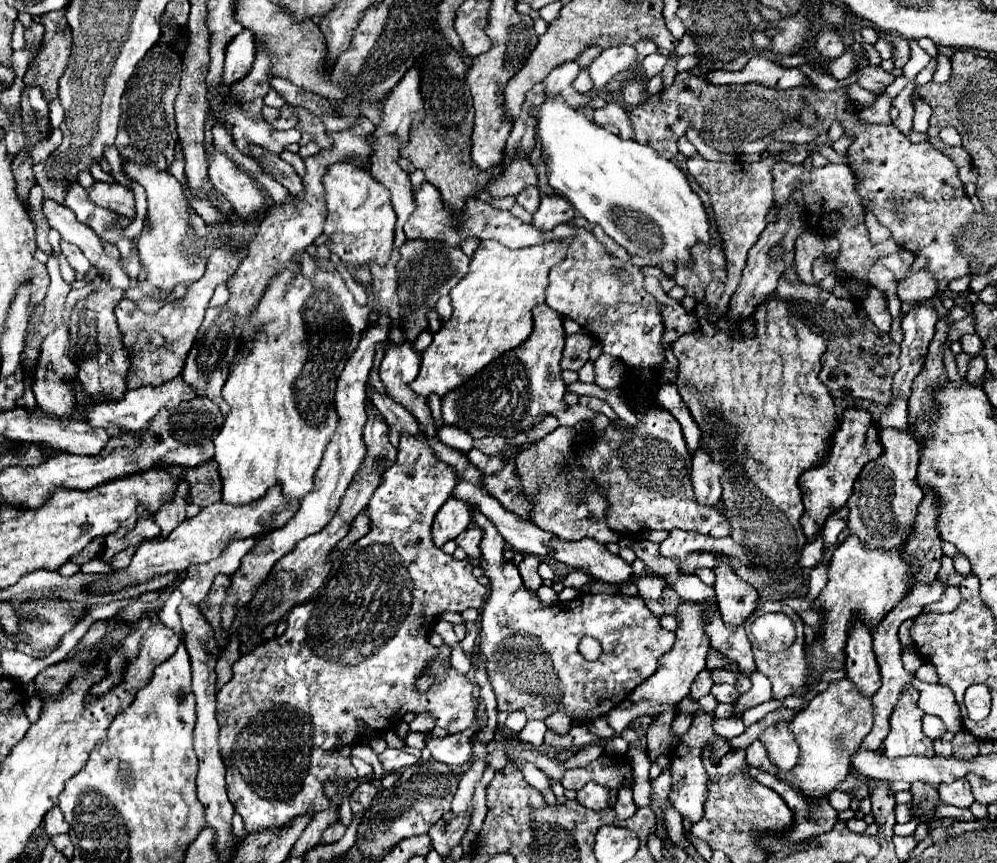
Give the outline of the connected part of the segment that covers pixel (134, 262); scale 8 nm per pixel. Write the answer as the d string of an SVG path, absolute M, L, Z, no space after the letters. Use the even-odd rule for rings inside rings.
M139 236L133 238L133 252L131 252L131 256L119 260L119 262L123 262L123 270L127 270L127 274L131 274L131 284L133 284L133 286L135 286L135 282L137 282L137 278L139 278L139 272L141 272L141 260L139 260L139 256L137 256L137 252L135 252L135 242L137 242L137 240L139 240Z

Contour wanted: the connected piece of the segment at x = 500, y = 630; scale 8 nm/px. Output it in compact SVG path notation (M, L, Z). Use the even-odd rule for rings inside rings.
M473 508L471 516L473 522L483 530L481 570L489 578L489 596L481 610L483 624L479 650L485 658L487 676L497 696L497 710L523 710L529 720L545 720L553 712L563 710L575 724L587 724L619 706L631 694L631 690L635 690L635 686L643 684L657 670L657 660L671 650L675 634L661 626L659 618L645 606L639 596L581 594L571 602L543 606L537 594L523 586L517 566L511 560L505 560L505 542L497 534L495 526L491 526L491 520L483 518L483 514L479 514L479 508ZM583 636L593 636L601 642L603 654L599 656L599 660L589 662L579 654L577 646Z

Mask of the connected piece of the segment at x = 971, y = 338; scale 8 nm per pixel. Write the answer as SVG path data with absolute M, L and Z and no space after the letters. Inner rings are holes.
M965 334L965 336L961 336L961 344L963 344L963 352L967 352L971 356L977 356L979 350L981 350L981 342L979 342L977 334Z

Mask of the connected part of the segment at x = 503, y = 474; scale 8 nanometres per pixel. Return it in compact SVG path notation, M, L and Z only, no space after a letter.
M473 448L471 454L467 454L467 456L483 472L489 494L495 500L499 500L501 506L505 506L507 510L529 520L533 502L527 500L521 478L515 468L515 458L519 452L521 452L521 448L511 448L509 456L505 456L503 452L499 452L495 456L487 456L481 450Z

